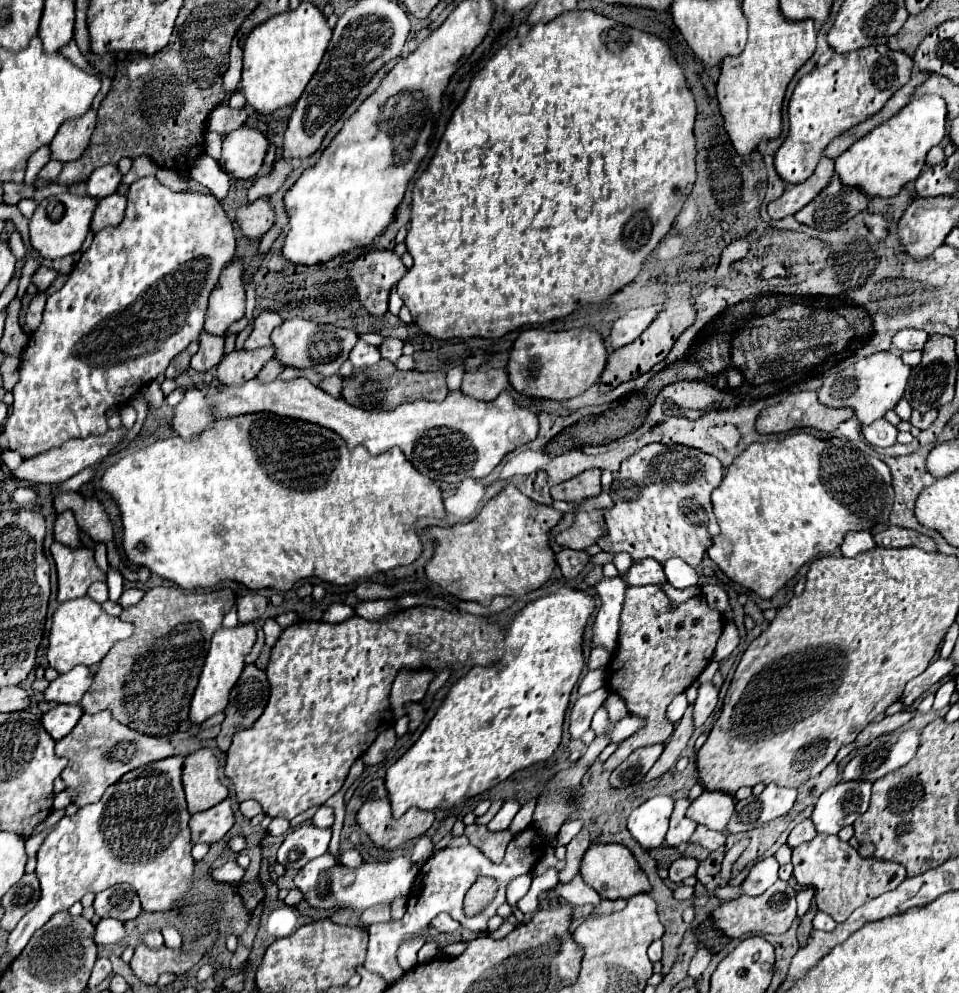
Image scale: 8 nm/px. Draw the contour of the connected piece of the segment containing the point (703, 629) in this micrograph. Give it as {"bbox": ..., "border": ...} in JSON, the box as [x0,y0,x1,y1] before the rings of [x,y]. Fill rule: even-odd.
{"bbox":[604,585,724,771],"border":[[[656,585],[630,587],[626,591],[618,649],[606,667],[606,681],[610,691],[624,699],[628,713],[642,717],[645,725],[620,743],[618,751],[604,763],[606,771],[616,769],[634,749],[664,743],[672,735],[674,725],[666,719],[666,707],[706,669],[722,629],[724,617],[720,611],[708,607],[704,595],[696,595],[674,607]]]}

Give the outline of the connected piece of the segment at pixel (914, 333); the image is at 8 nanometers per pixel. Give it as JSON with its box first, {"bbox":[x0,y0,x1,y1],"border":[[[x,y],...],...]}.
{"bbox":[892,329,928,351],"border":[[[902,329],[894,335],[892,343],[900,351],[914,351],[914,349],[924,349],[924,343],[928,341],[928,333],[920,329]]]}

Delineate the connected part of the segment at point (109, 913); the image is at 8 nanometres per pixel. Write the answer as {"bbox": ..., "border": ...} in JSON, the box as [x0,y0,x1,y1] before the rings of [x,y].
{"bbox":[94,885,140,921],"border":[[[114,885],[100,891],[94,899],[94,909],[98,917],[114,917],[120,921],[132,921],[140,915],[140,899],[132,885]]]}

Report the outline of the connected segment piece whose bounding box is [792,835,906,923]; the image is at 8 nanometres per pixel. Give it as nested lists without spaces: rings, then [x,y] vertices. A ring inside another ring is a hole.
[[[816,835],[812,841],[796,847],[792,851],[792,865],[794,877],[804,887],[814,887],[814,899],[820,911],[828,913],[836,923],[844,923],[854,909],[864,905],[866,901],[878,897],[880,893],[896,889],[906,879],[906,869],[894,861],[880,861],[880,859],[862,859],[858,857],[856,849],[850,843],[838,839],[838,835]]]

